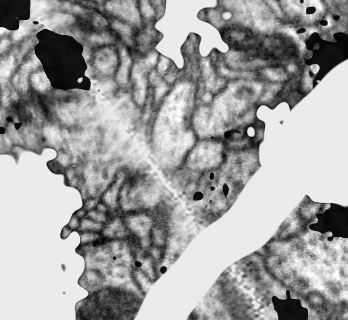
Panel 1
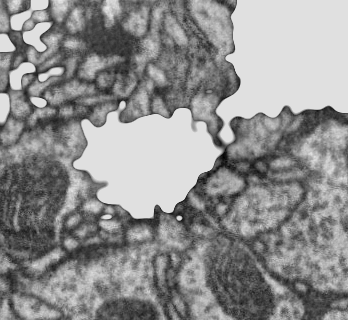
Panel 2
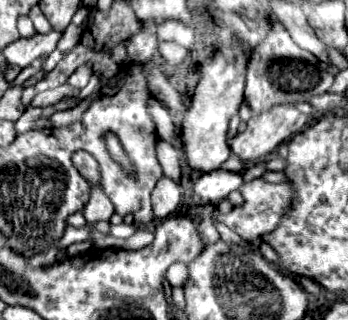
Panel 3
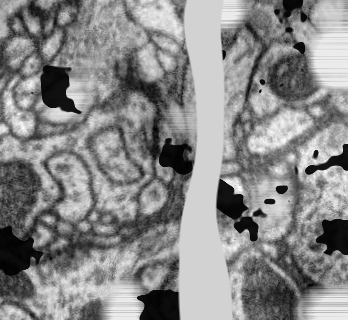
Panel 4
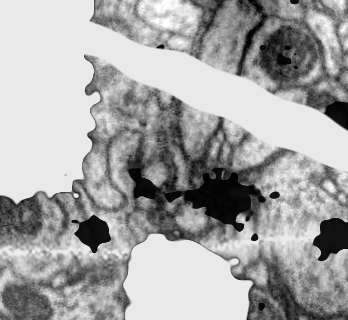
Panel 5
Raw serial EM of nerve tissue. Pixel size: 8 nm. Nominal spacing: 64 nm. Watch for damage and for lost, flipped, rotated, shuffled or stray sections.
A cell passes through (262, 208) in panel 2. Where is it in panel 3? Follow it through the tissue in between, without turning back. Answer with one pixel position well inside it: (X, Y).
(265, 203)

